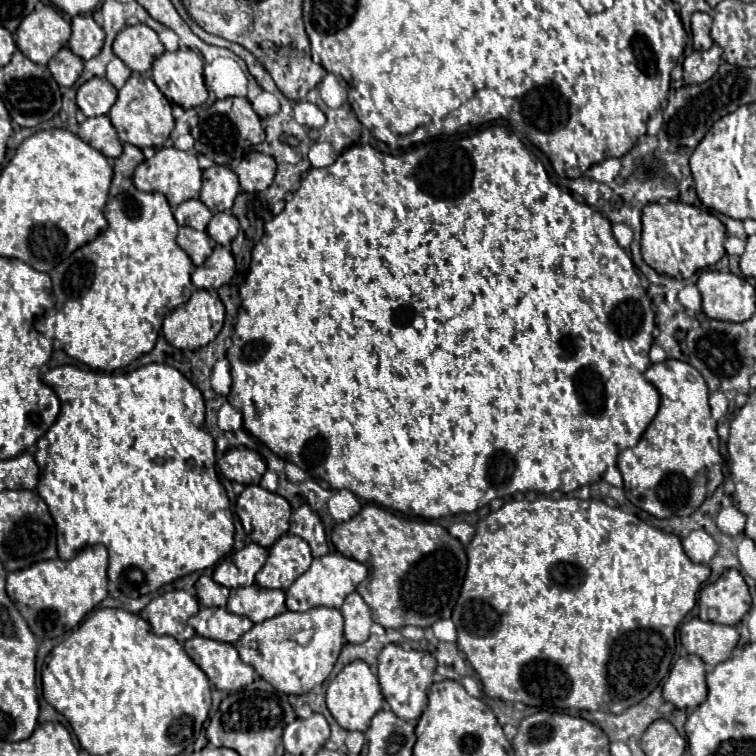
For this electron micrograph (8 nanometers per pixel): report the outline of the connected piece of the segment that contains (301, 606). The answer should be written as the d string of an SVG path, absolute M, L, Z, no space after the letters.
M338 552L314 558L310 568L286 590L286 606L288 610L296 612L306 612L316 606L328 606L328 608L340 608L344 598L356 590L356 586L368 576L368 570L364 564L346 558Z

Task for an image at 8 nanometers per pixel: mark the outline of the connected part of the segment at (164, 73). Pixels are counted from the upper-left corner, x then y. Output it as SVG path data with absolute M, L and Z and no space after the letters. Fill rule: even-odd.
M194 50L164 52L152 64L152 80L160 92L182 108L194 108L206 102L204 60Z

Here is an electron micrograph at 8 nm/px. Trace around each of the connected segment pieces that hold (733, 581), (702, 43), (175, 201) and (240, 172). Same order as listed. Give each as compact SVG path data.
M736 568L726 570L714 584L704 586L698 596L698 616L726 626L736 626L750 606L752 598L748 586Z
M694 12L691 17L691 33L694 50L708 50L714 42L710 38L712 18L704 12Z
M160 148L150 160L144 160L134 176L134 186L142 192L160 192L168 198L170 206L178 206L184 200L198 198L200 184L202 184L202 170L198 166L198 158L194 152L182 152L176 148Z
M248 152L244 160L234 168L236 176L240 178L240 186L246 192L260 192L266 190L276 174L276 162L272 156L260 152Z

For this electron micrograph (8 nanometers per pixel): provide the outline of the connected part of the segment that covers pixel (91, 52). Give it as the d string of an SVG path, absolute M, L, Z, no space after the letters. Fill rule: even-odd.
M90 14L72 18L72 52L82 60L90 60L100 54L104 46L104 30L94 22Z

